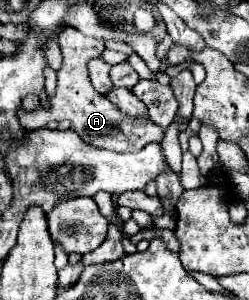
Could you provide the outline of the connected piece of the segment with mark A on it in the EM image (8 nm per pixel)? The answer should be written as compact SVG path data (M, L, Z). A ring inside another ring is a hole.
M66 27L60 35L60 45L62 45L64 59L62 59L62 67L58 69L56 91L48 97L50 107L48 109L38 107L36 111L24 111L20 107L18 119L24 129L38 129L38 127L46 127L50 121L68 119L72 123L72 129L82 137L82 141L110 151L138 151L152 141L162 141L164 131L158 125L154 125L148 117L142 117L140 121L128 121L128 117L124 117L116 109L116 105L112 105L106 97L100 97L92 89L90 77L86 73L86 53L102 53L104 51L102 41L84 37L76 29Z

